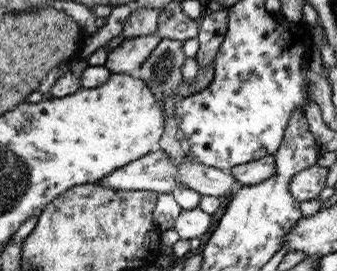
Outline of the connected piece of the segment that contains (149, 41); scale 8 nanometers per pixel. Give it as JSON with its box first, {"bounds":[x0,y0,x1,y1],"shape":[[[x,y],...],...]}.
{"bounds":[104,32,163,73],"shape":[[[158,32],[117,40],[104,64],[111,73],[134,73],[163,39]]]}

